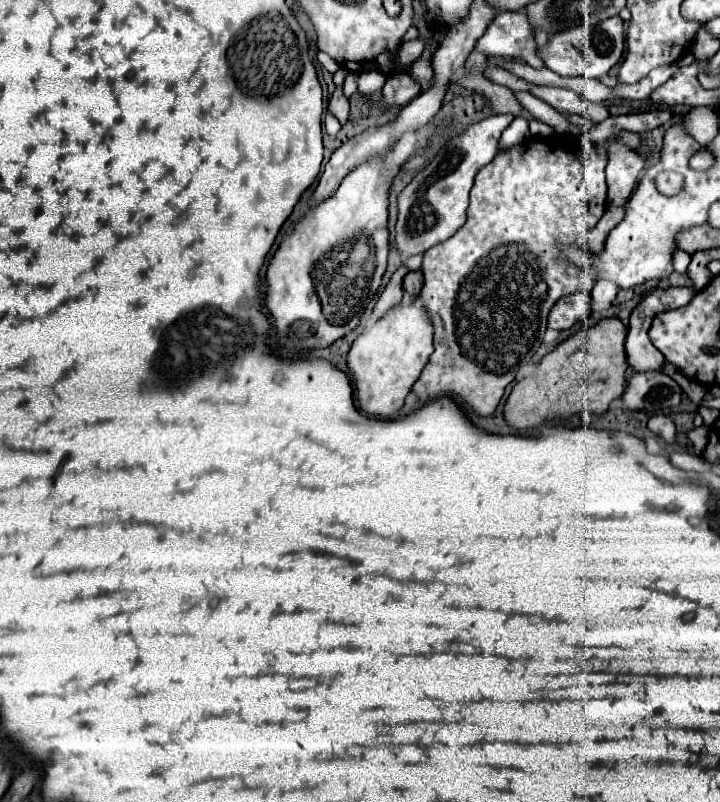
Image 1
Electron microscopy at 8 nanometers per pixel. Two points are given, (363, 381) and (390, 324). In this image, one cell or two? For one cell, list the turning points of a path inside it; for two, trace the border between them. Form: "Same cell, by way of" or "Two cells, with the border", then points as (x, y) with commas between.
Same cell, by way of (376, 352)

